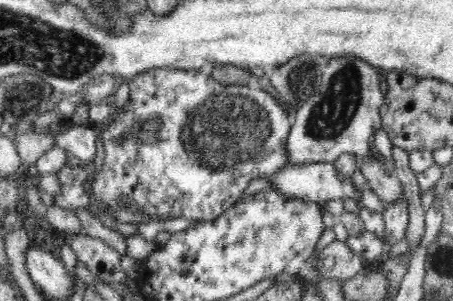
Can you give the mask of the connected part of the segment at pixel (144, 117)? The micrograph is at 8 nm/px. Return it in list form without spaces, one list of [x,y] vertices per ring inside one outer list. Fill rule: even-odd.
[[[160,68],[141,75],[135,75],[127,83],[129,95],[133,98],[133,102],[127,104],[123,116],[117,118],[115,122],[111,122],[101,134],[101,138],[105,142],[107,156],[105,156],[105,166],[101,167],[101,172],[95,174],[95,182],[93,182],[93,196],[101,206],[113,206],[115,208],[117,206],[117,196],[129,196],[137,206],[141,206],[145,210],[144,213],[150,214],[152,218],[157,218],[157,216],[169,219],[183,217],[196,222],[213,221],[220,214],[223,214],[224,210],[235,204],[237,198],[245,192],[253,178],[257,178],[261,174],[275,174],[290,164],[290,150],[286,146],[290,134],[287,111],[285,111],[281,102],[261,88],[249,89],[245,85],[225,85],[212,79],[211,74],[205,74],[205,71],[171,70],[171,68]],[[149,122],[157,124],[155,141],[146,141],[144,139],[145,124]]]

